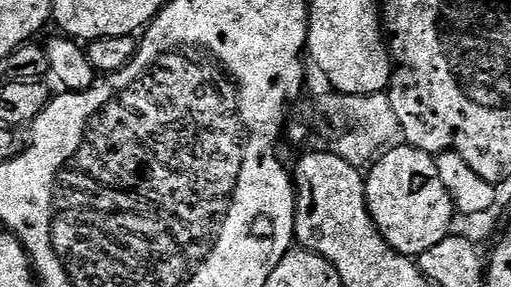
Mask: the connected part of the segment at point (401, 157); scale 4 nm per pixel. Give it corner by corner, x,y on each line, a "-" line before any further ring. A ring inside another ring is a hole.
398,146
384,150
370,164
369,170
371,172
368,170
365,175
367,208
377,225
377,229
394,251
402,255
418,257
421,253
425,253
425,249
433,249
433,245
437,245
437,241
452,234
451,222
457,219
457,212
449,189
445,189
445,181
441,181
437,171
436,156
425,153
416,147

